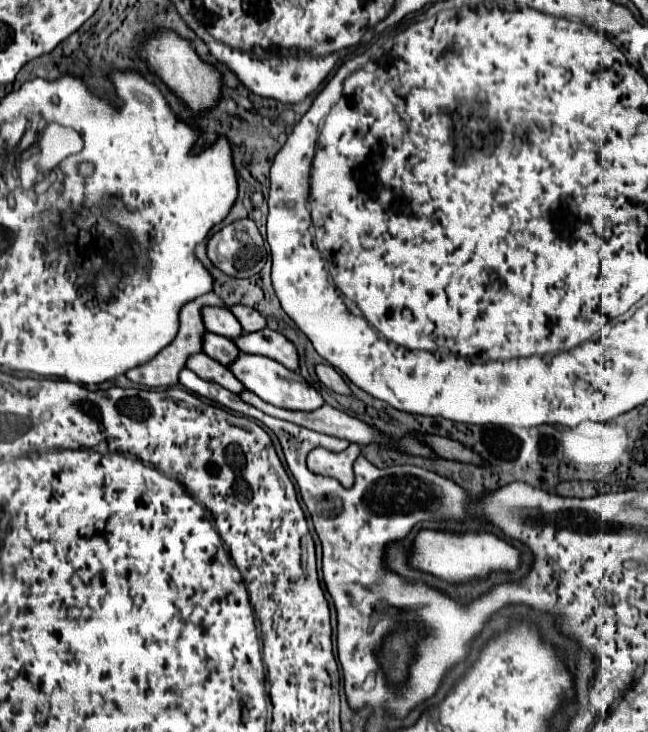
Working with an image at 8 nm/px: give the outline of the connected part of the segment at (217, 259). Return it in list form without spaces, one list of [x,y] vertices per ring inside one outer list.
[[[237,220],[223,230],[215,232],[207,242],[207,256],[213,262],[215,268],[225,272],[231,278],[251,278],[261,272],[261,268],[267,262],[267,248],[265,242],[255,226],[253,220]]]

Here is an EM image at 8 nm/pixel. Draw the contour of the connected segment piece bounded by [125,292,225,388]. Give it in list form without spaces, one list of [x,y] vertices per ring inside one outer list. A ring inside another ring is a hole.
[[[207,292],[207,294],[199,296],[197,300],[191,300],[189,304],[185,304],[181,308],[181,312],[179,312],[179,332],[177,332],[175,340],[169,346],[165,346],[155,358],[151,358],[147,364],[135,366],[133,370],[125,372],[125,376],[131,382],[141,384],[141,386],[149,386],[149,388],[169,388],[169,386],[175,386],[177,384],[177,374],[185,368],[187,356],[191,356],[195,352],[201,352],[201,336],[205,332],[205,326],[203,326],[203,320],[201,320],[201,308],[203,306],[225,306],[225,304],[213,292]]]

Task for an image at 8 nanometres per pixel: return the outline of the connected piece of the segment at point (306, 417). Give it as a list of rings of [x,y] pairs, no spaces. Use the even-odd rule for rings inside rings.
[[[239,392],[239,398],[255,408],[259,408],[261,412],[273,416],[273,418],[283,418],[287,422],[293,422],[297,426],[321,432],[321,434],[329,434],[329,436],[337,436],[337,438],[345,438],[349,442],[355,442],[359,446],[363,444],[371,444],[371,442],[383,442],[385,438],[379,436],[379,432],[375,432],[371,426],[367,426],[365,422],[337,410],[331,408],[327,404],[323,404],[319,410],[315,412],[295,412],[295,410],[283,410],[283,408],[275,408],[273,404],[263,402],[259,396],[255,396],[253,392]]]

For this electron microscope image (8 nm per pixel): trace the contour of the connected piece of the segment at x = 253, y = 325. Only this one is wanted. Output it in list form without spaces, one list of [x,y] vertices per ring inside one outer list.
[[[231,306],[229,310],[235,314],[239,324],[243,326],[243,332],[257,332],[257,330],[265,328],[265,318],[253,308],[249,308],[249,306]]]

